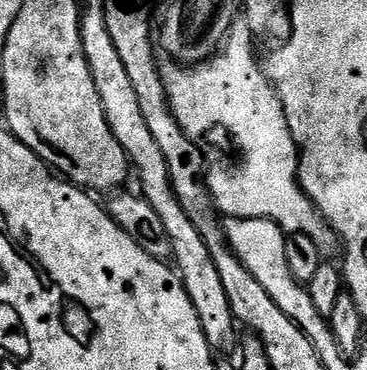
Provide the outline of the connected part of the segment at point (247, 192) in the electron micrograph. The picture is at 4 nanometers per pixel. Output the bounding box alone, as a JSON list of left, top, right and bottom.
[164,29,339,252]

